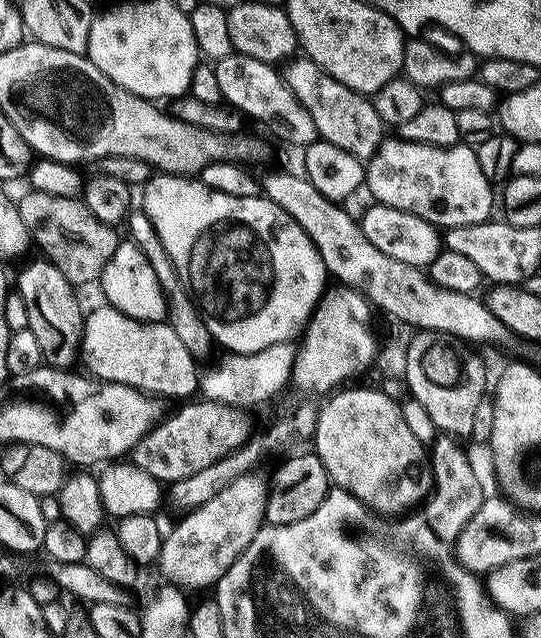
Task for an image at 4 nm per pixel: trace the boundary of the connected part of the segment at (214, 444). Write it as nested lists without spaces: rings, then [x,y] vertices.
[[[194,399],[183,405],[186,406],[176,410],[170,418],[167,416],[159,420],[128,454],[133,464],[148,471],[148,475],[155,477],[159,483],[188,479],[188,475],[196,475],[196,471],[212,467],[216,459],[239,449],[252,433],[246,415],[231,406],[217,405],[215,401],[205,399]]]

